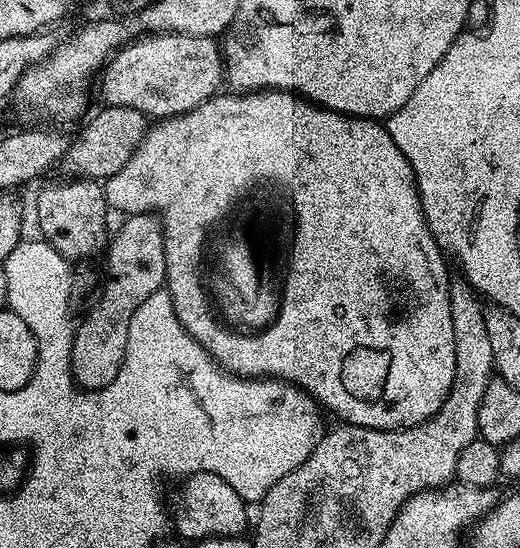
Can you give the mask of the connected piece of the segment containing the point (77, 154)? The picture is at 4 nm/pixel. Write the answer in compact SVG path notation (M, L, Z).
M101 106L101 111L77 133L69 142L64 158L58 164L61 176L73 179L95 179L103 181L114 177L118 169L130 161L134 149L144 140L144 133L148 130L149 120L138 109L129 107Z

